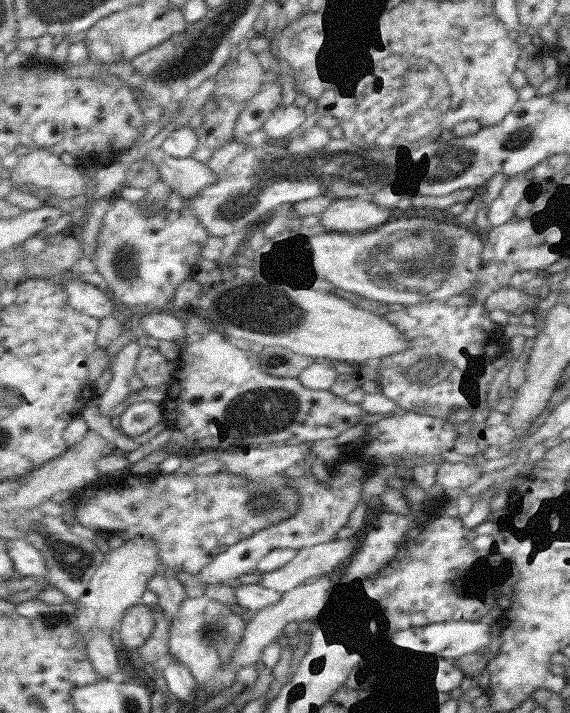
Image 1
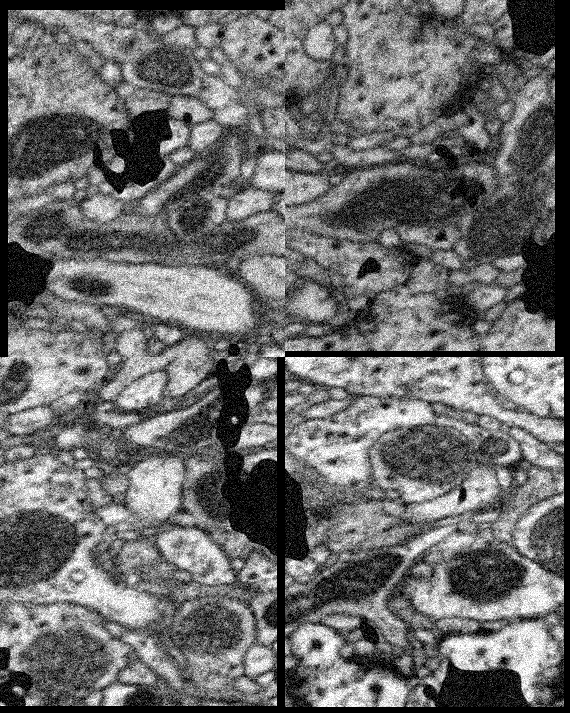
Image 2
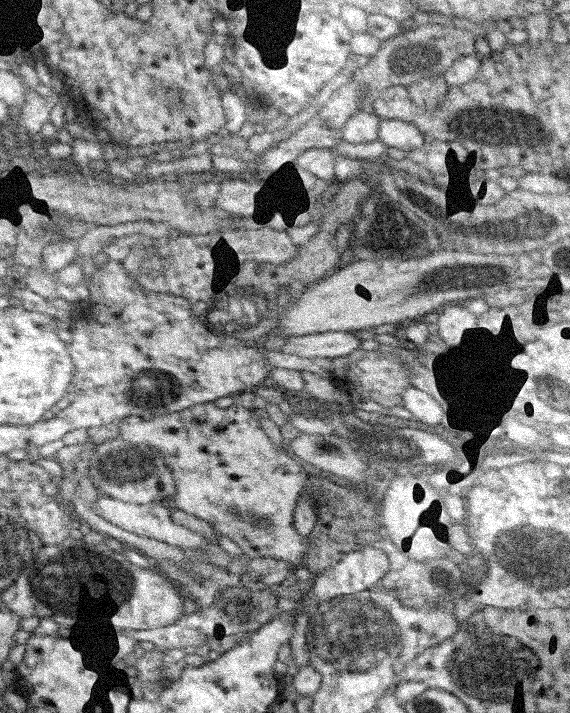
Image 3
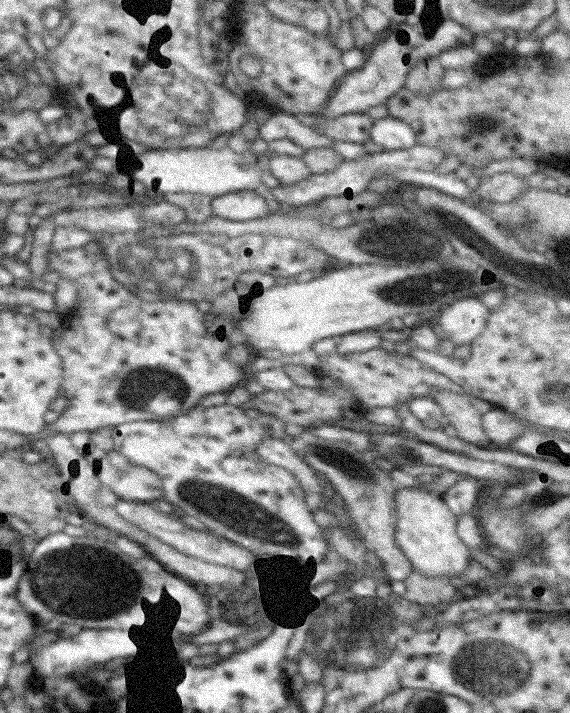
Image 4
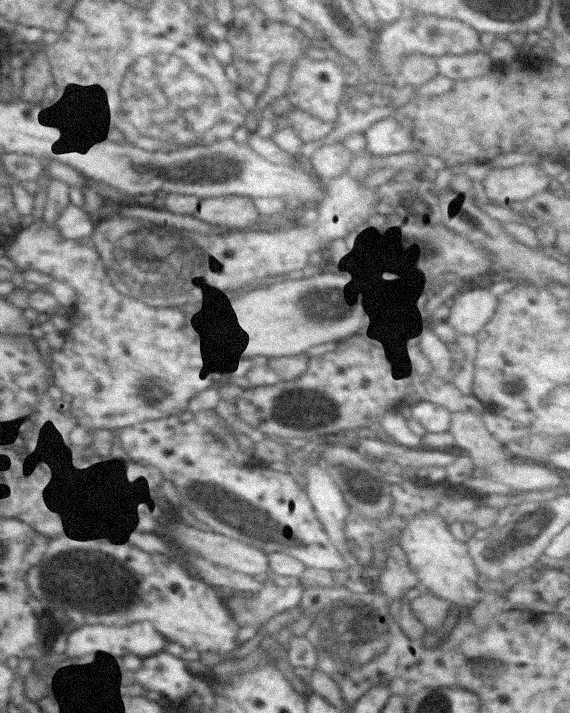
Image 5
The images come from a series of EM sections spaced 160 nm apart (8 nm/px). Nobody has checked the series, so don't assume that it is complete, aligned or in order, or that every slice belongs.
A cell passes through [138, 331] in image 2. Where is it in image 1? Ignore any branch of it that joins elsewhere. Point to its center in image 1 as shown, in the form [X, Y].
[87, 299]

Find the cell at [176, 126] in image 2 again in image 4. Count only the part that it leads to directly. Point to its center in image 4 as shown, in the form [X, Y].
[388, 134]

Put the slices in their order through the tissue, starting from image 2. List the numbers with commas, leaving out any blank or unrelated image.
2, 3, 4, 5, 1

